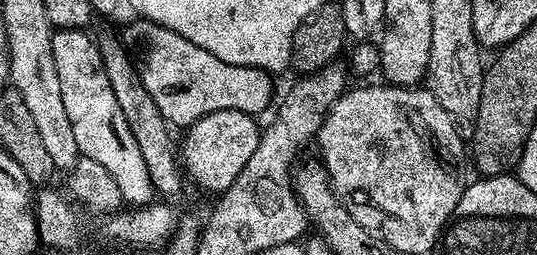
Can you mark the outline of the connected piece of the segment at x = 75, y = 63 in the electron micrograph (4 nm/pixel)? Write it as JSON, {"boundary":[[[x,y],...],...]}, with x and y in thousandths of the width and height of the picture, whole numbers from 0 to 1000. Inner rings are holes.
{"boundary":[[[102,118],[95,137],[99,251],[106,267],[106,314],[114,314],[114,392],[121,392],[121,439],[128,455],[128,486],[136,486],[136,533],[143,549],[149,608],[181,627],[181,643],[201,663],[210,706],[218,706],[218,737],[225,745],[238,812],[272,808],[291,773],[277,706],[277,659],[270,659],[263,580],[255,580],[255,549],[248,549],[248,518],[240,518],[240,486],[233,486],[233,455],[218,408],[218,376],[210,376],[210,329],[203,329],[203,298],[196,298],[182,161],[166,137],[162,118]]]}

